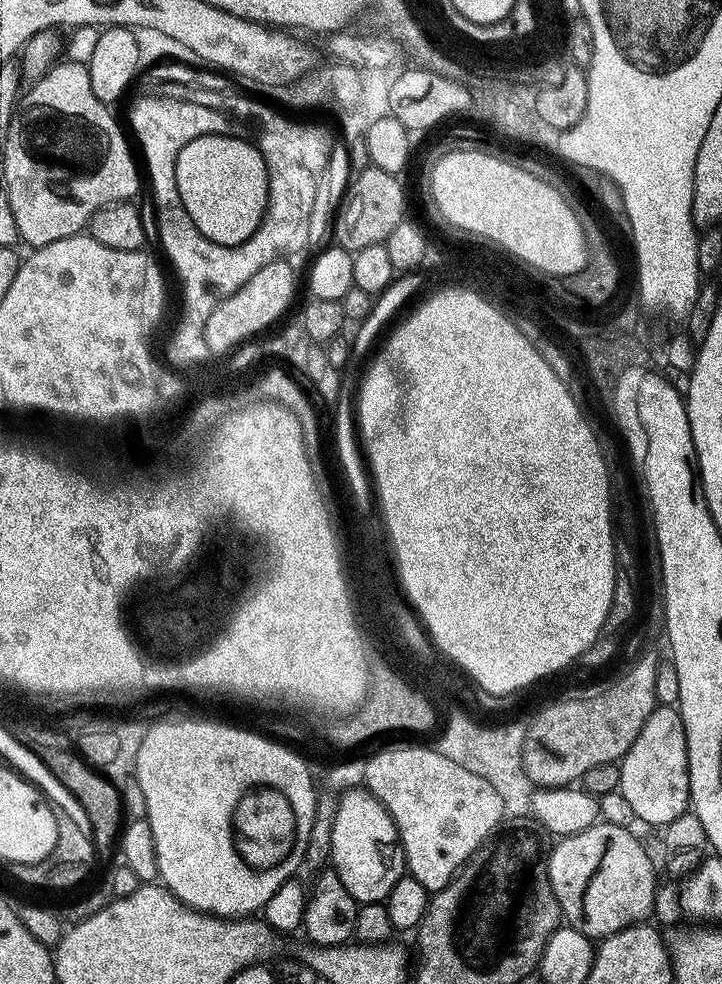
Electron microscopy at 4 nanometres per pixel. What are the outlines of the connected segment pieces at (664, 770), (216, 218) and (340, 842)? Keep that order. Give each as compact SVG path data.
M657 706L648 718L645 725L634 739L634 744L625 753L620 765L619 799L628 803L628 808L644 824L663 826L674 822L683 812L690 808L690 778L688 777L688 747L686 746L686 730L680 717L679 707Z
M233 134L223 136L203 136L194 138L187 146L182 146L182 154L178 154L176 163L176 185L182 206L186 214L198 226L198 230L207 240L234 247L246 242L258 230L268 205L268 167L264 155L255 143L247 144Z
M351 788L342 794L330 830L331 867L357 905L378 904L388 899L394 882L406 875L404 848L394 818L367 788Z

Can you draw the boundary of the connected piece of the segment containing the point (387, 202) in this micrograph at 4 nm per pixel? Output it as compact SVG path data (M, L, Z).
M368 167L366 170L355 173L351 177L352 185L340 204L340 213L336 216L335 247L344 248L345 251L355 254L358 250L366 250L366 246L378 246L390 238L394 228L406 220L404 214L404 188L400 185L401 177L394 172L387 172L381 168Z

